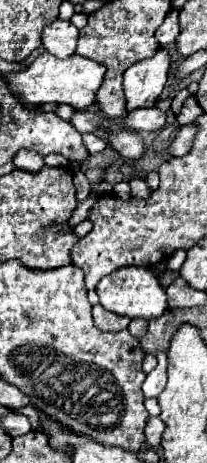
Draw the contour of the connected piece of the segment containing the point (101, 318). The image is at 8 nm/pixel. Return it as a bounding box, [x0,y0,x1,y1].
[92,304,130,332]

